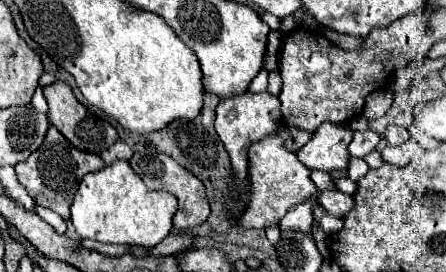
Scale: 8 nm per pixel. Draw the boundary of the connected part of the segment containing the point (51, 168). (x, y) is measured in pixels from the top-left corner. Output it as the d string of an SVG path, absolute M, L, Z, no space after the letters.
M50 126L48 134L44 138L44 144L26 162L16 164L16 176L18 176L18 182L28 190L28 194L34 198L34 202L38 206L54 210L64 220L68 220L70 204L72 204L74 192L76 192L82 176L90 174L90 172L98 172L100 168L104 168L104 162L100 162L100 158L96 154L76 150L74 146L68 144L68 140L54 126Z

